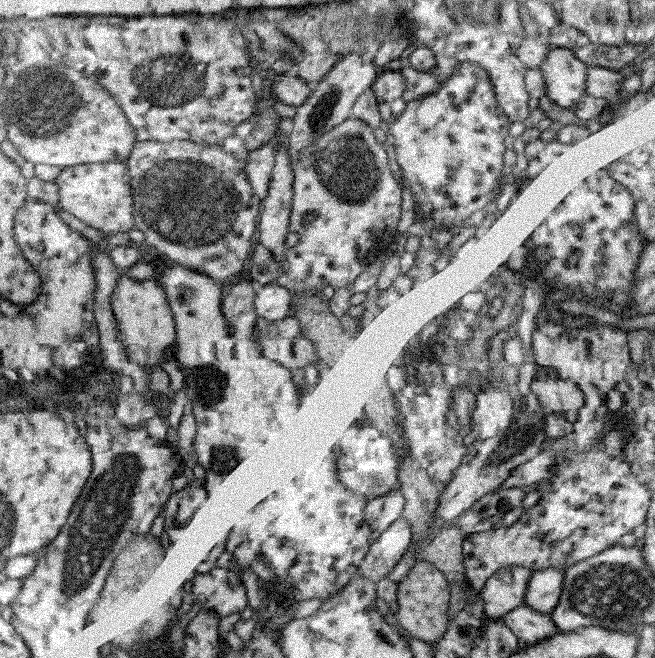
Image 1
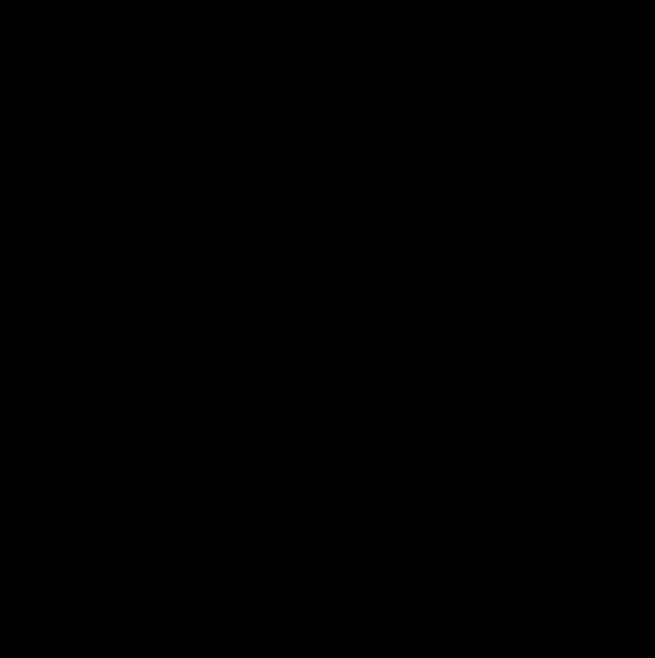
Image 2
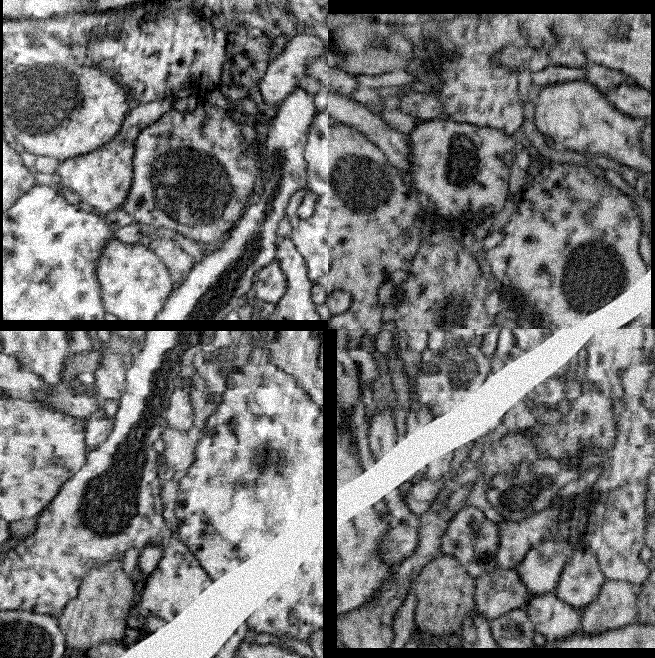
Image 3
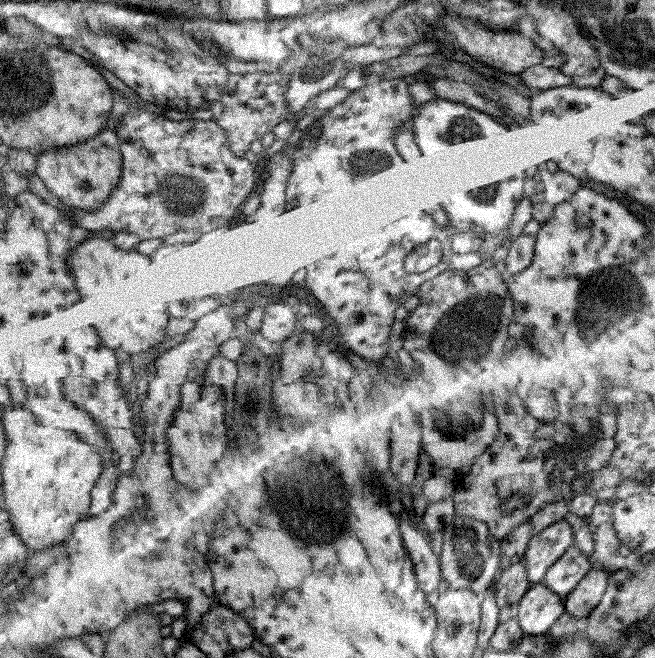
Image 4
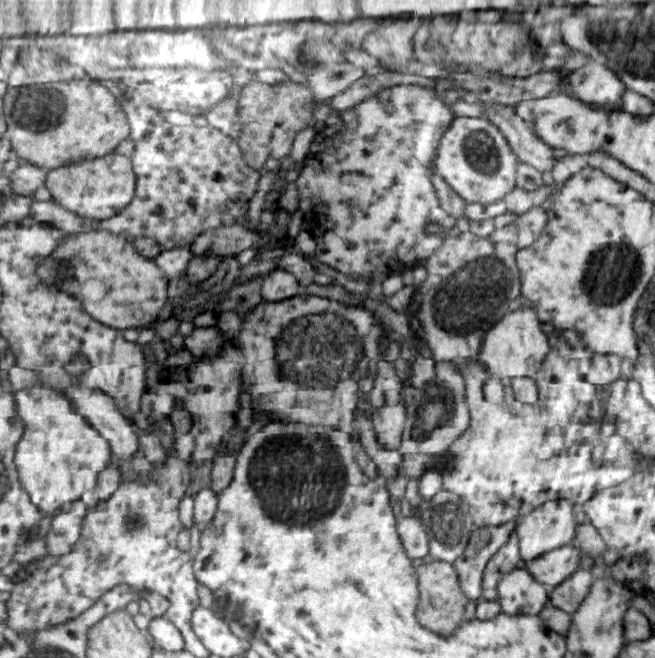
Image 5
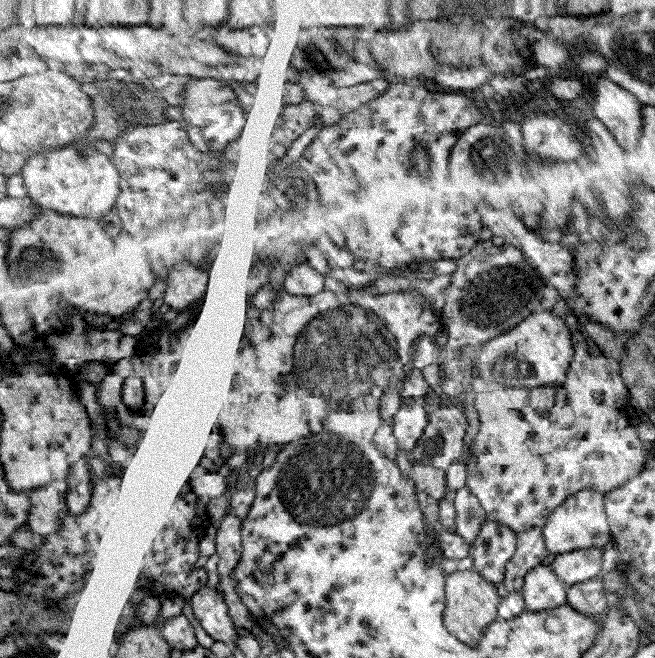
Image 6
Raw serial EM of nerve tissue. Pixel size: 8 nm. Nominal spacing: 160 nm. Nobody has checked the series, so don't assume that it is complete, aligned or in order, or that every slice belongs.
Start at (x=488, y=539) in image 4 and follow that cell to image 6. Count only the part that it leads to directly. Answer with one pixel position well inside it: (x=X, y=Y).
(x=471, y=517)

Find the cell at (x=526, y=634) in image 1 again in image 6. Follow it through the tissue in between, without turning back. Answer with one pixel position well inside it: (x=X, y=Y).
(x=541, y=591)

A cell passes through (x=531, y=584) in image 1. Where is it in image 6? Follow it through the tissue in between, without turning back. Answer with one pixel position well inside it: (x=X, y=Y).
(x=574, y=568)

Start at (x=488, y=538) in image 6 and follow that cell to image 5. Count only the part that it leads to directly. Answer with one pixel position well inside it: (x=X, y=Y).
(x=485, y=543)

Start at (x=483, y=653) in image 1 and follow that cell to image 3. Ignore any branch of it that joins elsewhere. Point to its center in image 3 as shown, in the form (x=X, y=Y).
(x=513, y=633)

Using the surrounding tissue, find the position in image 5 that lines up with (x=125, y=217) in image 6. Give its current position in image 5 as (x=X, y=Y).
(x=144, y=218)

